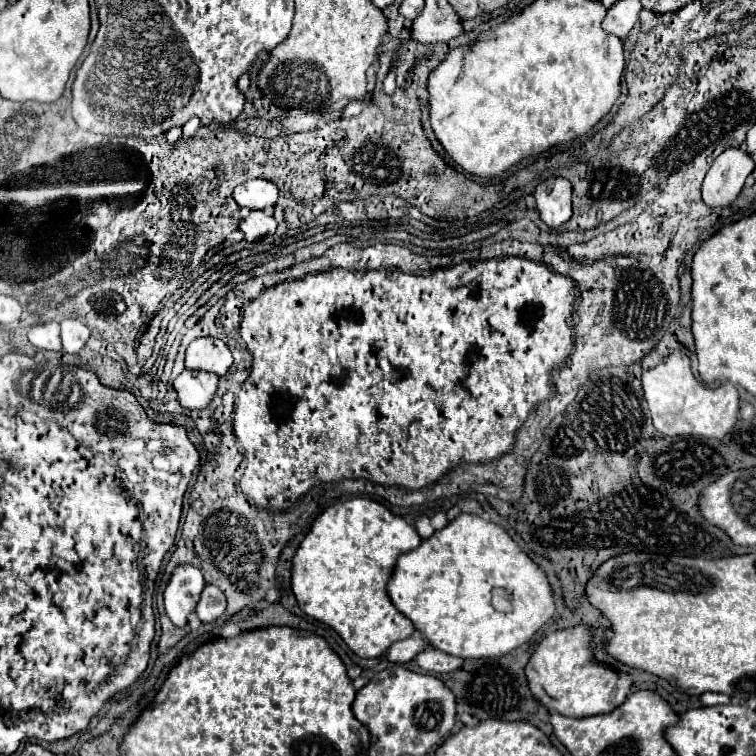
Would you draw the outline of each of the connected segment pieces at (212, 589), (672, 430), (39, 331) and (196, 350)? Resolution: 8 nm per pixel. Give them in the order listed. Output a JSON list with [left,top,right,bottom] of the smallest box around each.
[[196,585,226,623],[642,351,740,439],[28,321,62,351],[186,337,234,375]]

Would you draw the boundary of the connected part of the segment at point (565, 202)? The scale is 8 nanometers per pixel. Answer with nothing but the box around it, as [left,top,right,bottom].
[534,177,572,229]

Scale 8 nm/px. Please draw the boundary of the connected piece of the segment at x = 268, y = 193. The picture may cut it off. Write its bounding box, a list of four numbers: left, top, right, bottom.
[234,179,280,211]

